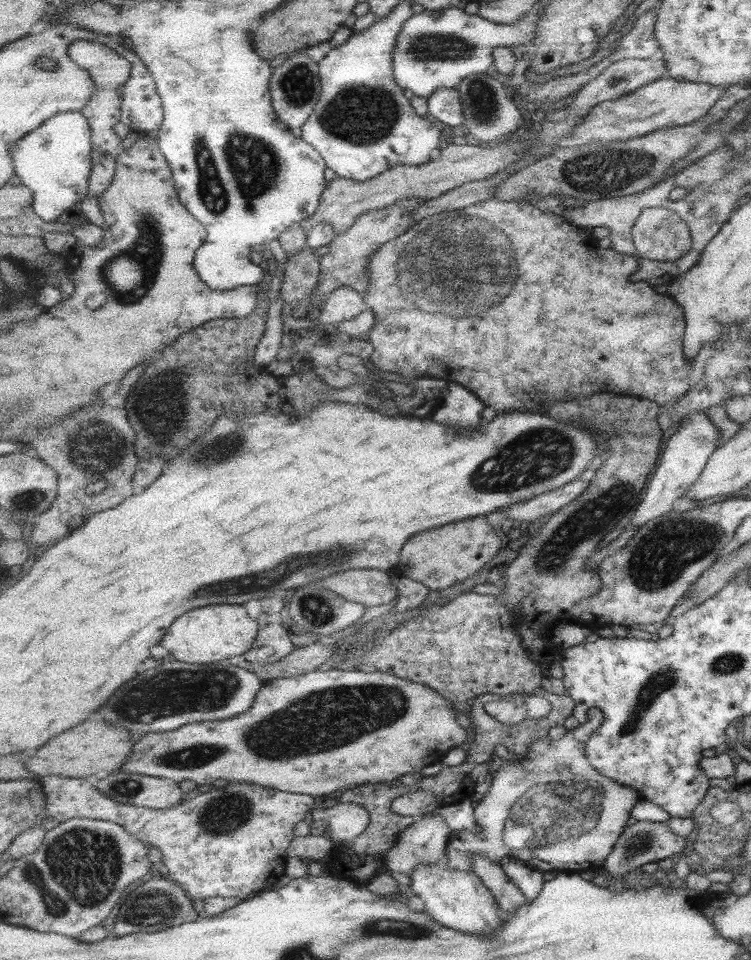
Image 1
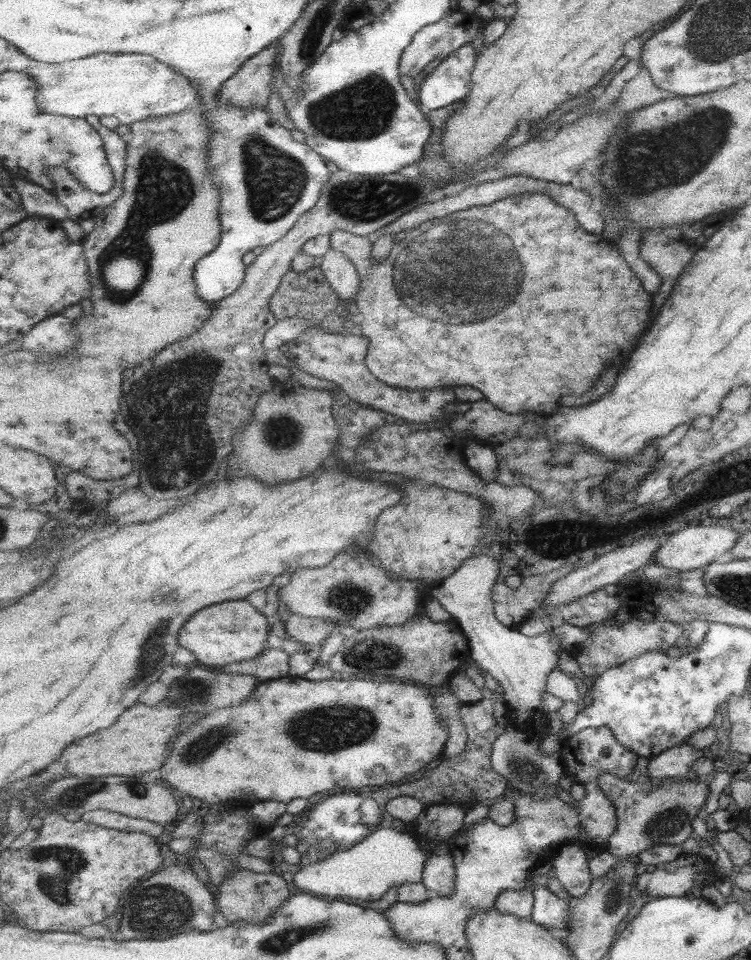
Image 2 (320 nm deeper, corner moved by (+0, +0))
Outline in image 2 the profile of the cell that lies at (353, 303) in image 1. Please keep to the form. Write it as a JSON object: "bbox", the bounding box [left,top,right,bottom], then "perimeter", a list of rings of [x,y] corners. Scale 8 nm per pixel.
{"bbox":[320,248,362,300],"perimeter":[[[333,248],[329,250],[327,254],[324,254],[320,267],[332,289],[341,299],[349,300],[357,296],[362,289],[362,276],[356,264],[351,262],[343,251],[339,252]]]}

